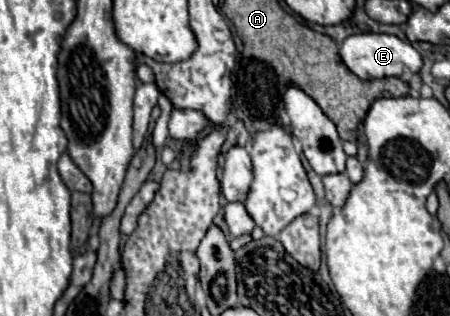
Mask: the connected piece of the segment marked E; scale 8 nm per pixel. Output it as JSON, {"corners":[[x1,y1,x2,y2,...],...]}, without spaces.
{"corners":[[354,33,342,41,340,57,344,65,360,79,400,77,404,67,412,69,414,73,418,73,422,67,420,53,408,41,402,41,396,35,388,35,388,33]]}

